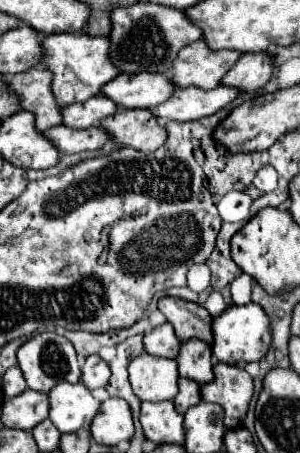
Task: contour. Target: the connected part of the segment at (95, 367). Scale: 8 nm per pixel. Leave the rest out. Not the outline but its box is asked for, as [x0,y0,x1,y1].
[81,356,111,390]

